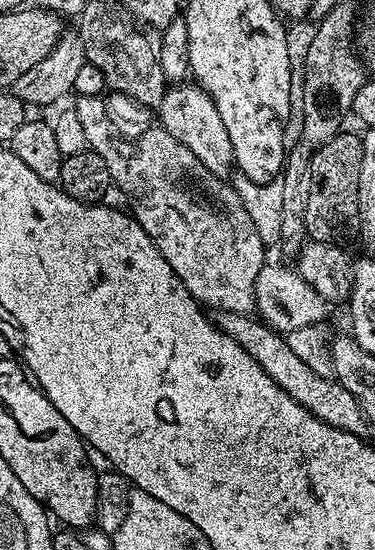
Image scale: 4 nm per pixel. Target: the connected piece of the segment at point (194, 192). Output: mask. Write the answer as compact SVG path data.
M109 91L99 97L77 97L75 103L86 146L107 163L110 182L125 192L131 216L147 235L151 235L155 247L159 247L159 255L163 255L163 259L171 263L171 271L183 279L183 287L187 287L202 306L209 308L210 305L213 311L252 314L255 279L259 279L259 271L267 264L267 244L251 223L234 186L226 178L207 171L207 167L203 167L203 163L199 163L199 159L191 155L171 131L162 127L160 116L139 104L135 97Z

